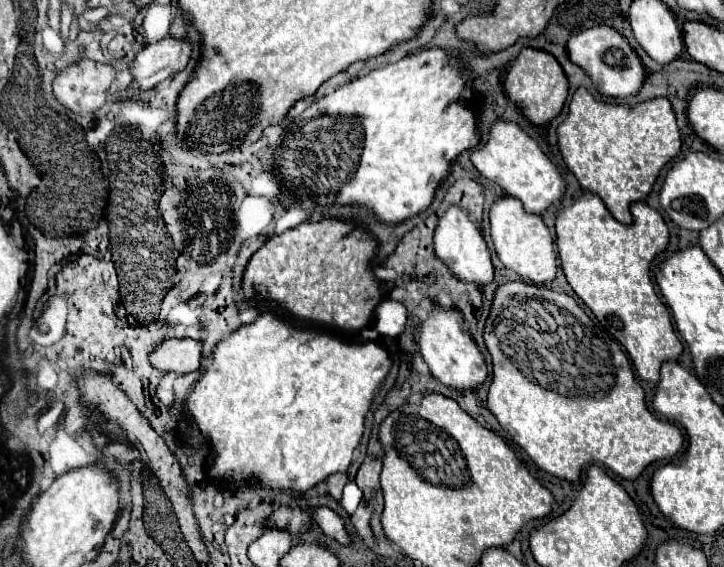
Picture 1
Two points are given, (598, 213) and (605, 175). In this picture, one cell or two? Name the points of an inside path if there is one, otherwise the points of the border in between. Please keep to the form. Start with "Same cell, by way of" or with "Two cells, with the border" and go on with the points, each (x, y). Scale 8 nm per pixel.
Two cells, with the border (583, 189), (598, 194), (606, 208), (610, 211), (610, 214), (618, 222), (624, 224), (632, 223), (631, 205), (634, 202), (645, 201)

